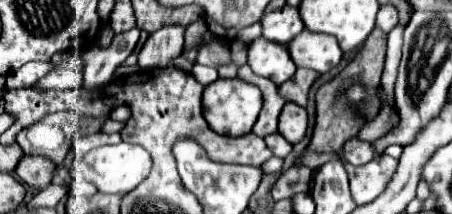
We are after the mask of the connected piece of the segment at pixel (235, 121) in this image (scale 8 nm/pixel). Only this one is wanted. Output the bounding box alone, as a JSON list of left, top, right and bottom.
[203,78,263,136]

